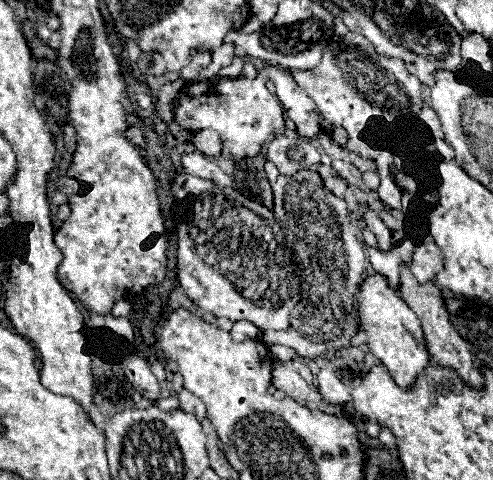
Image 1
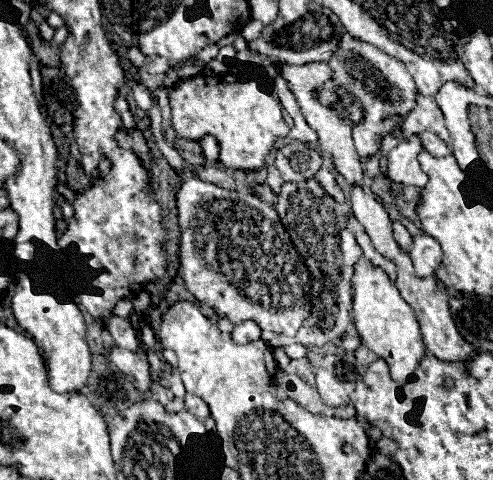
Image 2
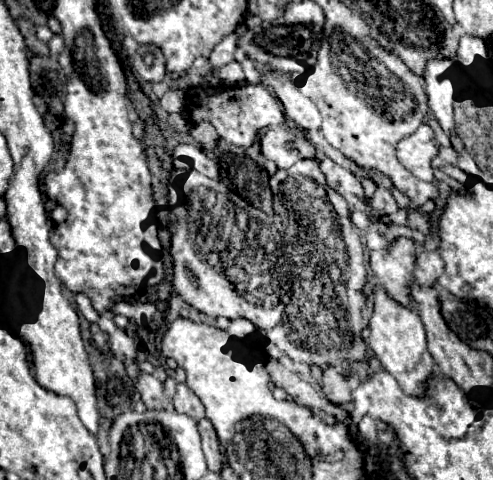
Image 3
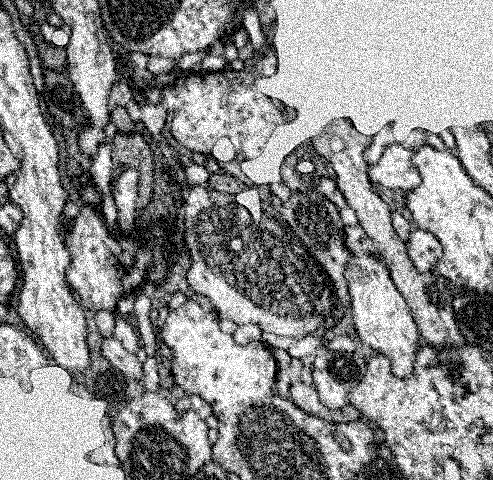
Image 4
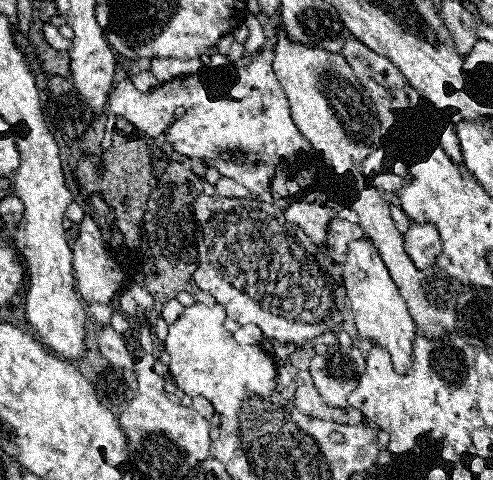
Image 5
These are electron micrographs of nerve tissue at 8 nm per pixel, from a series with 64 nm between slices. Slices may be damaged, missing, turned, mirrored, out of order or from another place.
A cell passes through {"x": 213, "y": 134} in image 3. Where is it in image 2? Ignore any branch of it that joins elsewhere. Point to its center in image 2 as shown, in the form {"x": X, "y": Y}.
{"x": 210, "y": 146}

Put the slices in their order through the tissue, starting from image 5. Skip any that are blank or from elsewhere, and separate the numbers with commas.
5, 4, 2, 1, 3

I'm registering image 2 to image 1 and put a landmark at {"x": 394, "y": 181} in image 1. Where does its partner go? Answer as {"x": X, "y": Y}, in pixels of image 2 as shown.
{"x": 394, "y": 181}

